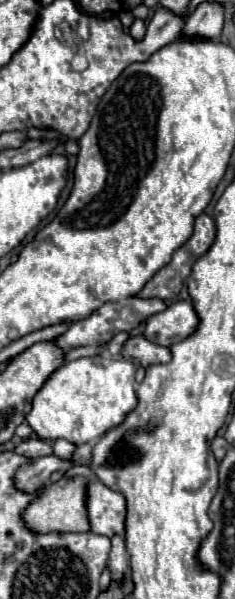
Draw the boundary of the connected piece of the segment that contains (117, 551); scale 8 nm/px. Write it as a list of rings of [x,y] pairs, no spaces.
[[[121,536],[111,538],[111,556],[109,556],[109,570],[113,580],[119,580],[129,568],[129,558],[127,558],[127,548],[125,540]]]

